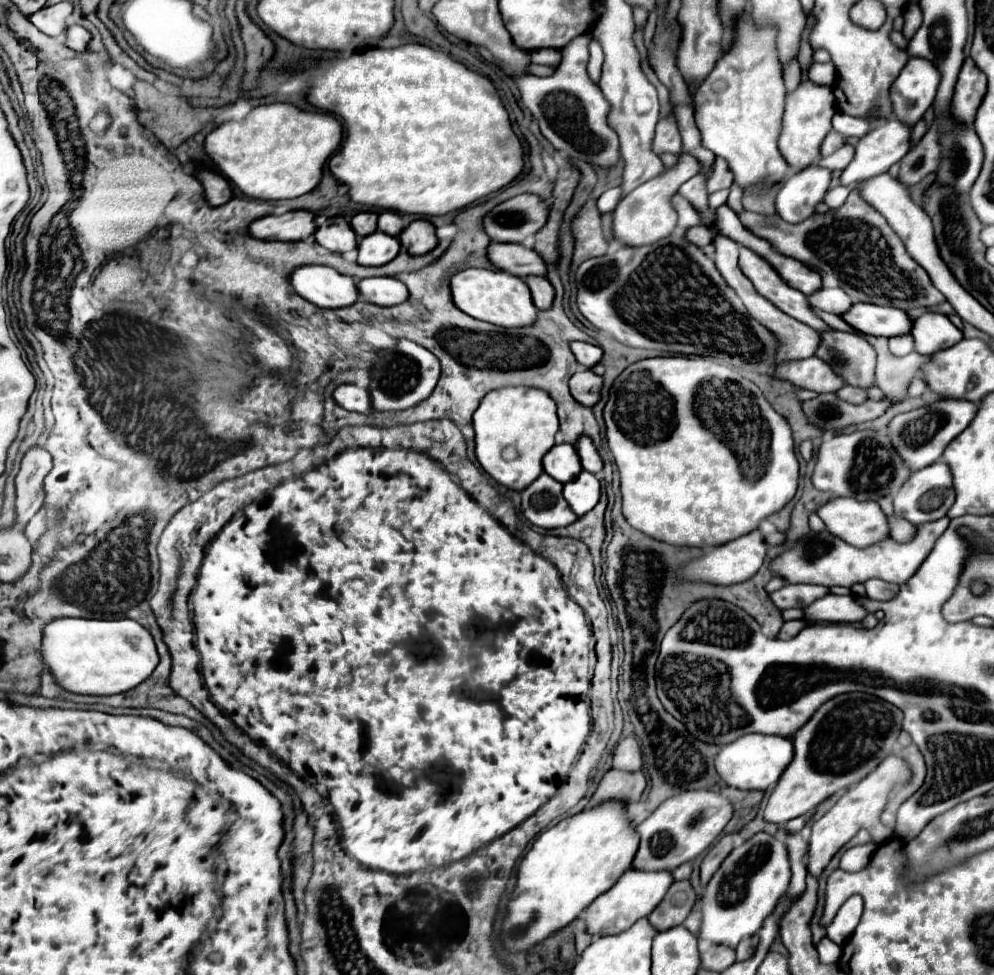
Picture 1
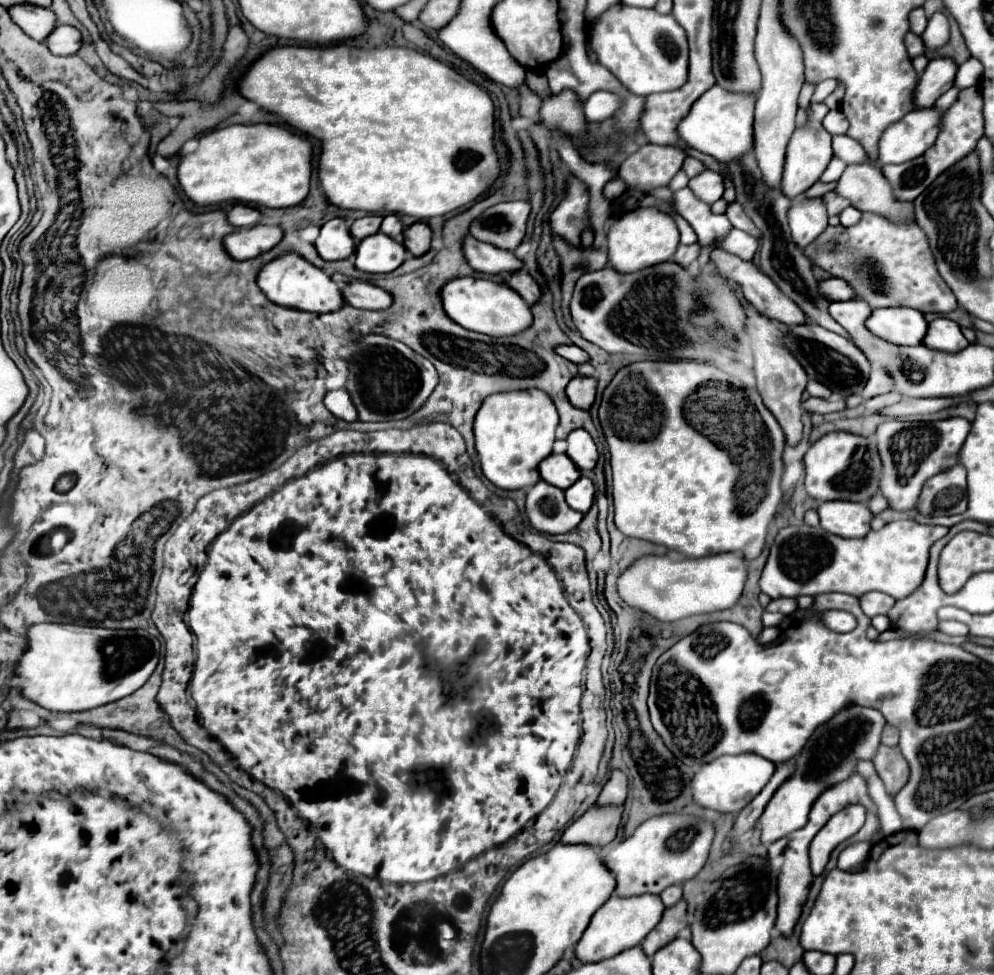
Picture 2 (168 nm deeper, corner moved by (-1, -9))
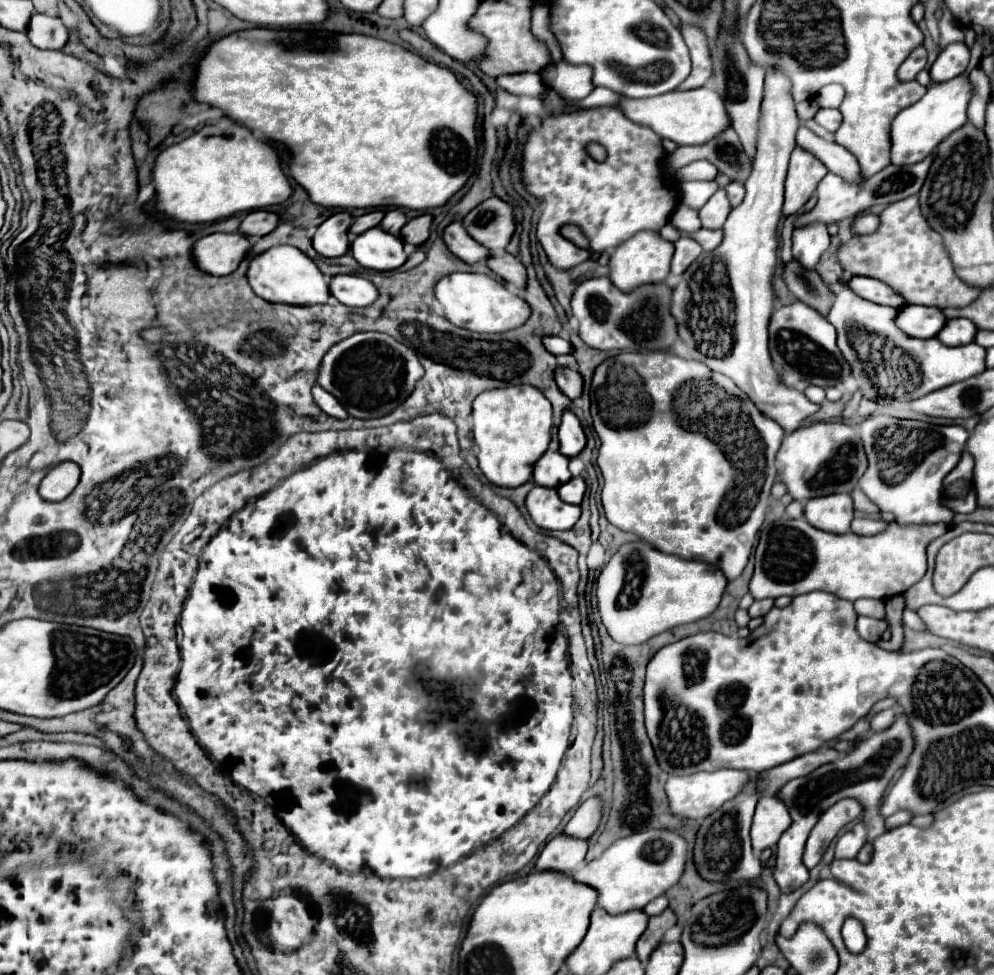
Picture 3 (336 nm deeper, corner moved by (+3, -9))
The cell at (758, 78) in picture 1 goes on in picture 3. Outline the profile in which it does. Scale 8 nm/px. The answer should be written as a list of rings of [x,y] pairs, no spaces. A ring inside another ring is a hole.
[[[698,87],[690,91],[672,91],[666,95],[658,95],[654,99],[626,99],[618,101],[620,111],[624,117],[638,125],[650,127],[662,139],[670,139],[676,145],[702,145],[706,139],[712,139],[722,131],[722,127],[730,127],[730,119],[726,115],[722,99],[716,91],[708,87]]]

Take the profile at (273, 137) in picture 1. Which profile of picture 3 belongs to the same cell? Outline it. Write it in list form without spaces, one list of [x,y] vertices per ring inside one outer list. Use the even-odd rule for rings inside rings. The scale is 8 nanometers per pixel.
[[[228,121],[206,125],[192,137],[160,151],[152,167],[152,183],[156,191],[154,209],[162,213],[166,219],[172,219],[178,223],[216,223],[238,213],[282,203],[292,193],[290,183],[282,173],[276,147],[260,141],[246,127],[228,123]]]

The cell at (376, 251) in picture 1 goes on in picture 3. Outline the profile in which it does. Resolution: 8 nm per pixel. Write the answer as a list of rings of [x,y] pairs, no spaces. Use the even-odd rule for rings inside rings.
[[[372,227],[366,233],[358,235],[352,241],[352,255],[362,267],[376,271],[398,269],[408,259],[402,239],[382,231],[380,227]]]

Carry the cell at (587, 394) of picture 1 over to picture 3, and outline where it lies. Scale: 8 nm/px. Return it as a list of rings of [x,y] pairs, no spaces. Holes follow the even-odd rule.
[[[558,367],[556,383],[568,399],[576,399],[582,395],[582,377],[578,375],[578,371],[572,371],[568,367]]]

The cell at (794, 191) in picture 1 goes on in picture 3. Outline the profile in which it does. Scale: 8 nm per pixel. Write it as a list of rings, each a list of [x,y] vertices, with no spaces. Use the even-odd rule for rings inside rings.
[[[810,223],[810,227],[796,229],[792,235],[794,259],[808,271],[814,271],[824,251],[830,247],[830,235],[826,225]]]

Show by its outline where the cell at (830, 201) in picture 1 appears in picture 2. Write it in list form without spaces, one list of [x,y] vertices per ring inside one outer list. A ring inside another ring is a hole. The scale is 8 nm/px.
[[[846,207],[842,213],[840,213],[840,223],[844,225],[844,227],[850,227],[850,225],[854,225],[854,223],[858,223],[858,219],[862,217],[862,213],[856,209],[856,207]]]

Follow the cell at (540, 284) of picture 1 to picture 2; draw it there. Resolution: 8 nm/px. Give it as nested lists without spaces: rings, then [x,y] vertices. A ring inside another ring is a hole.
[[[522,269],[522,271],[518,271],[518,273],[510,273],[508,283],[510,283],[510,287],[512,287],[516,293],[520,293],[520,297],[522,297],[528,305],[538,303],[540,297],[542,297],[542,289],[540,289],[538,281],[536,281],[526,269]]]

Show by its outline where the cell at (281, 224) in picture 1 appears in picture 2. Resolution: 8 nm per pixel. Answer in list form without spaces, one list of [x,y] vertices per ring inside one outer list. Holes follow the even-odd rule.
[[[256,225],[246,227],[224,237],[224,247],[236,259],[252,259],[260,253],[270,251],[282,239],[282,229],[278,225]]]

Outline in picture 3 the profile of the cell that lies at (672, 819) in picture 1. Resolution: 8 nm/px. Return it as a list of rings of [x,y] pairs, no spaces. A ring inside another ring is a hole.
[[[642,831],[638,835],[630,835],[630,839],[620,839],[610,845],[598,859],[586,863],[578,871],[574,871],[572,879],[576,883],[594,887],[598,891],[598,907],[606,909],[610,915],[626,913],[632,909],[642,909],[652,899],[664,895],[670,887],[674,887],[686,863],[686,841],[668,831]]]

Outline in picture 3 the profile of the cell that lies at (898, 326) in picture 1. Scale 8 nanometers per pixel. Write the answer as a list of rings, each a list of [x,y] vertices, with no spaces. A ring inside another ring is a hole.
[[[908,305],[898,311],[898,327],[906,331],[910,337],[926,339],[926,337],[936,337],[938,331],[946,325],[946,317],[942,309],[938,307],[922,307],[922,305]]]

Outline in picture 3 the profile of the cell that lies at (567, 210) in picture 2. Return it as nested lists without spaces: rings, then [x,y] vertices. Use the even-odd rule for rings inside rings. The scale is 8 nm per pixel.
[[[592,107],[572,113],[548,115],[542,119],[540,127],[532,129],[526,137],[522,151],[522,183],[530,195],[544,203],[542,219],[538,221],[538,241],[542,243],[550,263],[568,271],[592,257],[592,253],[602,253],[608,249],[616,249],[620,243],[634,237],[638,231],[660,231],[668,221],[670,213],[676,209],[680,201],[680,193],[676,183],[672,187],[660,175],[660,161],[666,157],[666,149],[662,147],[662,139],[654,135],[648,127],[636,125],[626,119],[616,107]],[[596,141],[606,147],[608,159],[604,163],[594,161],[586,153],[586,145]],[[568,223],[580,225],[582,231],[590,239],[590,249],[580,249],[566,237],[562,237],[560,229]]]

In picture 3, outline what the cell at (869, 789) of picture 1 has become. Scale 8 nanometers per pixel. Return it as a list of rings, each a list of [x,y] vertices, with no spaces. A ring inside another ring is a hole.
[[[840,799],[838,803],[834,803],[830,809],[826,809],[822,813],[822,817],[818,819],[818,823],[814,825],[814,829],[810,831],[810,837],[806,841],[806,849],[802,855],[802,861],[808,869],[816,867],[824,855],[824,851],[828,849],[830,841],[836,837],[836,833],[850,821],[854,821],[856,817],[860,817],[862,813],[862,803],[858,799]]]

